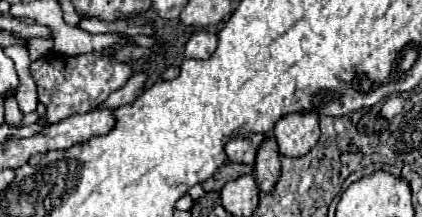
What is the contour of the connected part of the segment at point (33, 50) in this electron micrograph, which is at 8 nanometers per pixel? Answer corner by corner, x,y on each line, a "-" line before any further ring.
32,38
28,41
28,52
31,61
35,61
41,56
48,56
53,51
53,40
45,38

